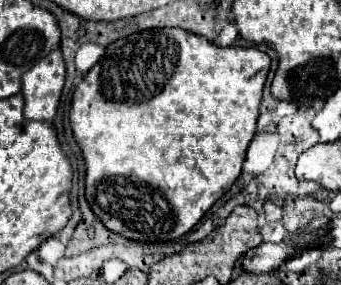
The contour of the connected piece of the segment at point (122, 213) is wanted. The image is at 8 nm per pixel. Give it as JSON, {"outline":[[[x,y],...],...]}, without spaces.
{"outline":[[[155,27],[145,29],[139,33],[133,33],[129,37],[123,37],[115,43],[111,43],[105,49],[105,55],[95,63],[95,67],[85,75],[83,83],[73,93],[71,103],[71,127],[75,133],[75,141],[79,143],[83,151],[83,159],[87,165],[87,189],[85,197],[93,209],[93,213],[107,225],[107,229],[121,233],[129,239],[141,241],[141,243],[163,243],[177,239],[185,235],[197,221],[205,215],[205,211],[223,197],[229,187],[237,181],[241,175],[241,165],[245,159],[245,151],[257,131],[257,117],[259,117],[259,105],[263,97],[263,87],[267,73],[271,69],[271,59],[267,53],[255,49],[255,47],[219,47],[205,37],[199,37],[195,33],[187,33],[179,27]]]}

